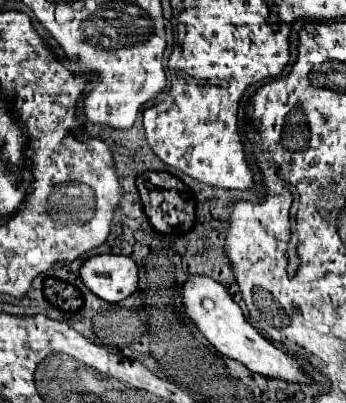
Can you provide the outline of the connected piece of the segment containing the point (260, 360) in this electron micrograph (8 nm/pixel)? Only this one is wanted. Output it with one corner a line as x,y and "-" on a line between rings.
192,274
192,276
188,276
188,280
182,286
182,296
184,296
182,310
184,310
186,318
204,334
204,338
222,356
242,362
248,370
252,370
256,374
264,374
270,378
282,378
282,380
296,382
296,384
308,382
308,378
304,376
300,366
290,356
286,356
280,348
276,348
272,342
268,342
264,336
260,336
246,322
240,306
230,298
230,294
226,292
226,288
220,282
216,282
210,276

